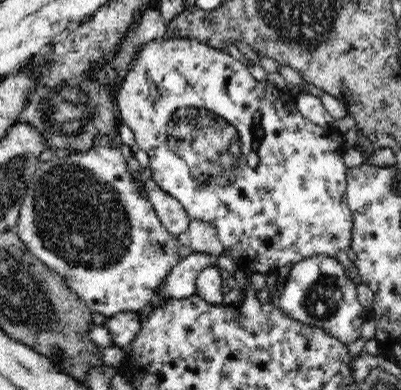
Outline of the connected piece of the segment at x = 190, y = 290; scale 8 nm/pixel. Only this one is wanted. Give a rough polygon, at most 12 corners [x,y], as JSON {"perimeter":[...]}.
{"perimeter":[[208,254],[180,259],[158,290],[159,302],[194,295],[198,274],[217,266]]}

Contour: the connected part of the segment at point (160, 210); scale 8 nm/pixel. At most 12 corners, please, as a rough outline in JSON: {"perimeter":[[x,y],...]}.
{"perimeter":[[153,179],[142,186],[162,228],[172,238],[186,233],[191,218],[178,199]]}

